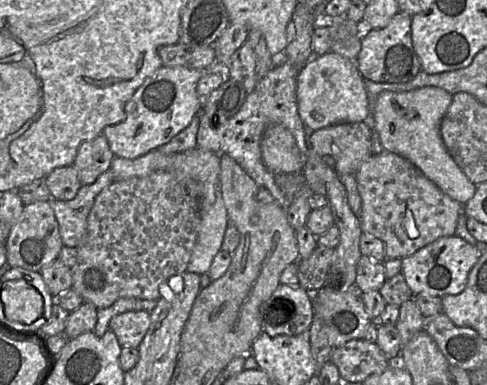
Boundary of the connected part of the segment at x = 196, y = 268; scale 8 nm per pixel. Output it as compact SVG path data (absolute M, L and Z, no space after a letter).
M195 148L182 153L163 154L158 150L153 150L135 159L114 156L110 165L110 171L115 181L144 177L157 171L171 172L175 176L182 178L191 195L196 197L199 203L199 230L190 261L187 265L188 272L199 275L208 273L215 255L221 250L224 234L229 224L220 184L220 156L204 151L207 150Z

